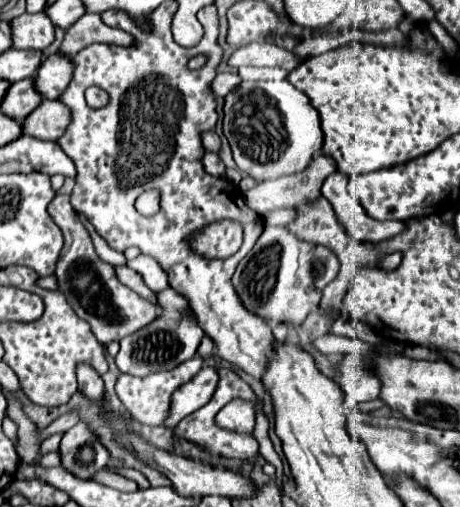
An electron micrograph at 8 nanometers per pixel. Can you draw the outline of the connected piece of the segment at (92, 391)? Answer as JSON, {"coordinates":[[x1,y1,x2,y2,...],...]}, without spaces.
{"coordinates":[[88,363,78,365,78,385,86,397,98,397,100,399,104,395,102,377]]}

